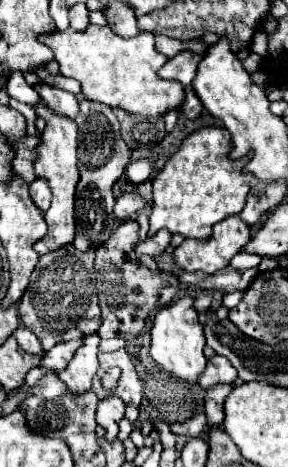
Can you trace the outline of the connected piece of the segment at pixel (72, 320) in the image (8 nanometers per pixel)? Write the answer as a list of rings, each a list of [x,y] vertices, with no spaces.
[[[63,246],[39,258],[29,288],[19,302],[19,316],[23,324],[37,334],[43,350],[51,350],[55,344],[81,338],[83,334],[93,334],[101,326],[93,260],[93,248],[81,252],[75,246]]]

